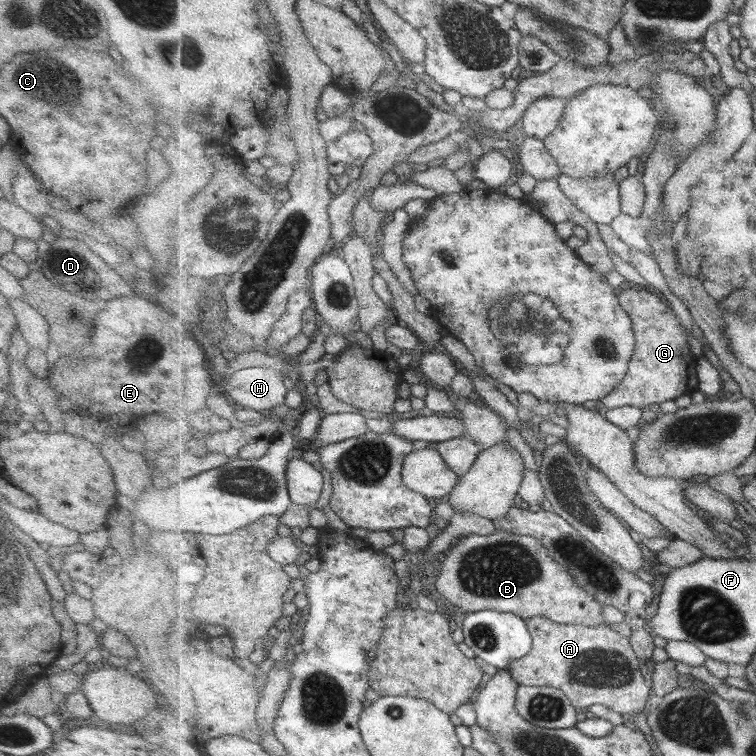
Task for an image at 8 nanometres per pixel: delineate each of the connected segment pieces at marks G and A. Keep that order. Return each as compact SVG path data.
M633 285L630 289L618 291L617 296L634 322L636 347L623 383L600 400L604 406L608 410L625 405L643 408L649 404L663 404L683 394L697 392L700 388L697 373L699 358L691 351L690 336L675 310L664 298Z
M544 616L526 620L533 635L534 647L529 655L513 660L509 671L523 686L559 688L578 710L602 704L620 714L639 714L647 706L651 685L630 637L609 626L559 624Z

